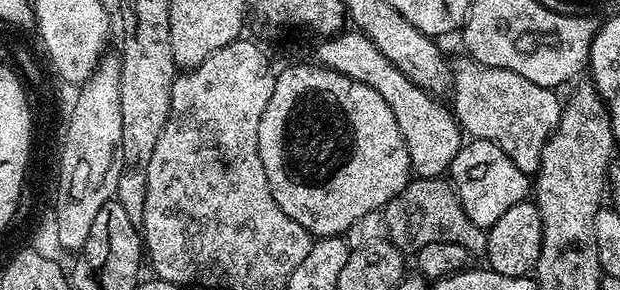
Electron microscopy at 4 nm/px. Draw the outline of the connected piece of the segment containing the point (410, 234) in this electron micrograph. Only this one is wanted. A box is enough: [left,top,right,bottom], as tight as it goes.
[381,176,486,255]

